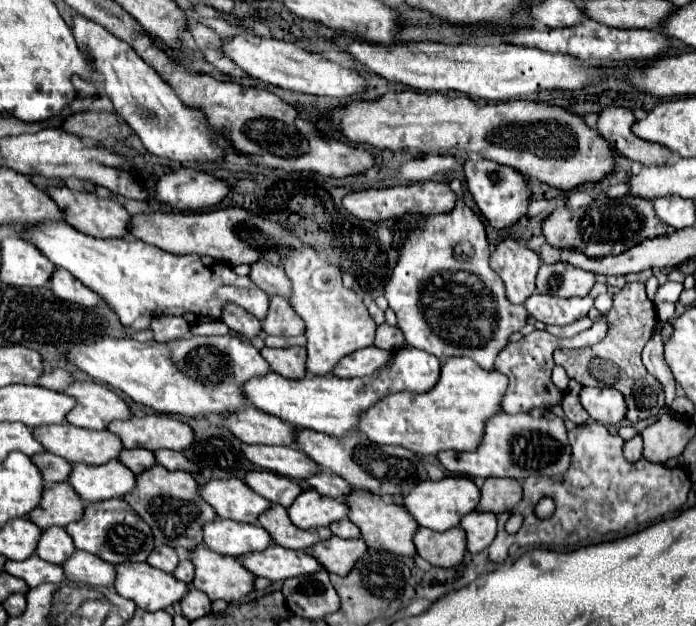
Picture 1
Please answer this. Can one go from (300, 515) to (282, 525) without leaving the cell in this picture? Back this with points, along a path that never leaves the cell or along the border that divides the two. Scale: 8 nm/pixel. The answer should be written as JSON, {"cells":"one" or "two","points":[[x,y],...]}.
{"cells":"two","points":[[287,509],[288,514],[290,515],[290,520],[292,520],[292,522],[298,528],[303,528],[304,530],[311,530],[321,527],[330,527]]}

